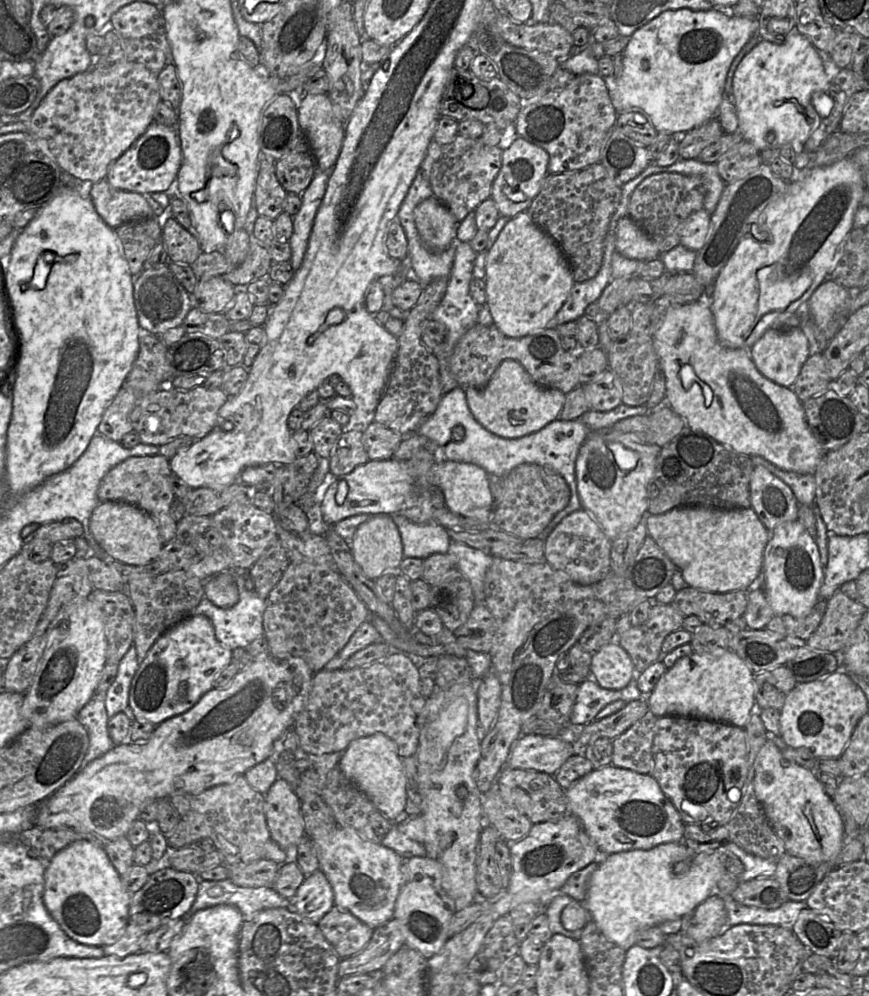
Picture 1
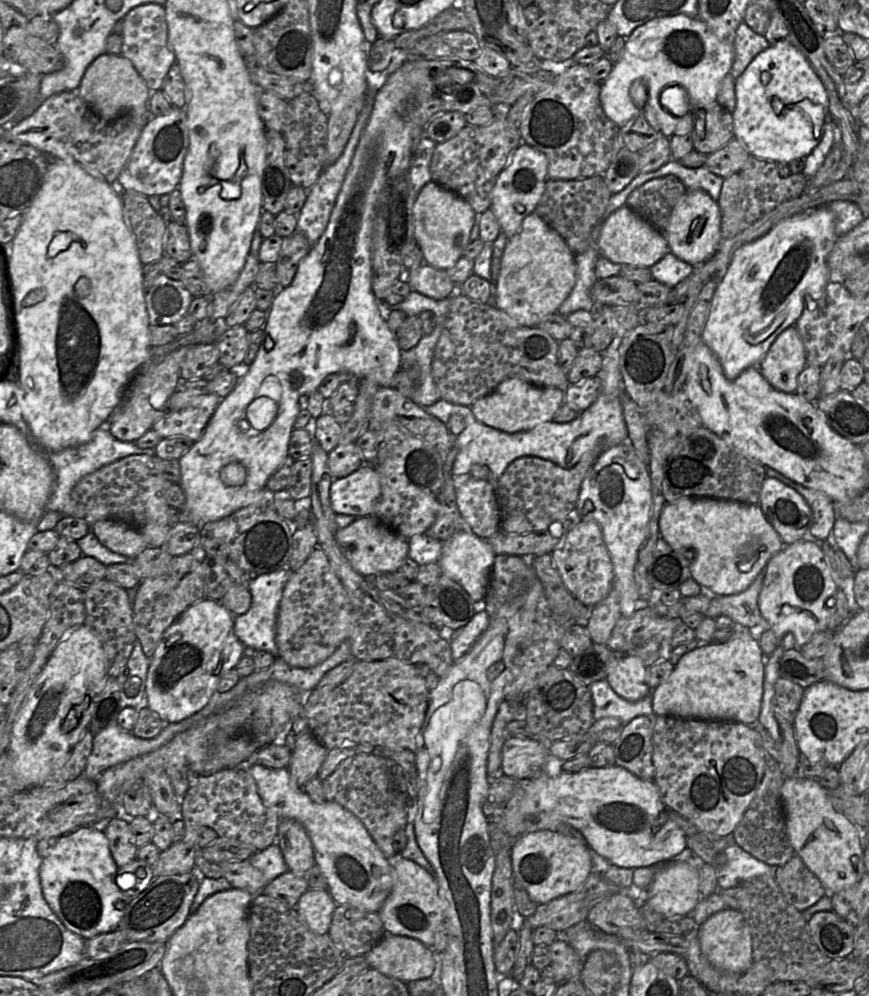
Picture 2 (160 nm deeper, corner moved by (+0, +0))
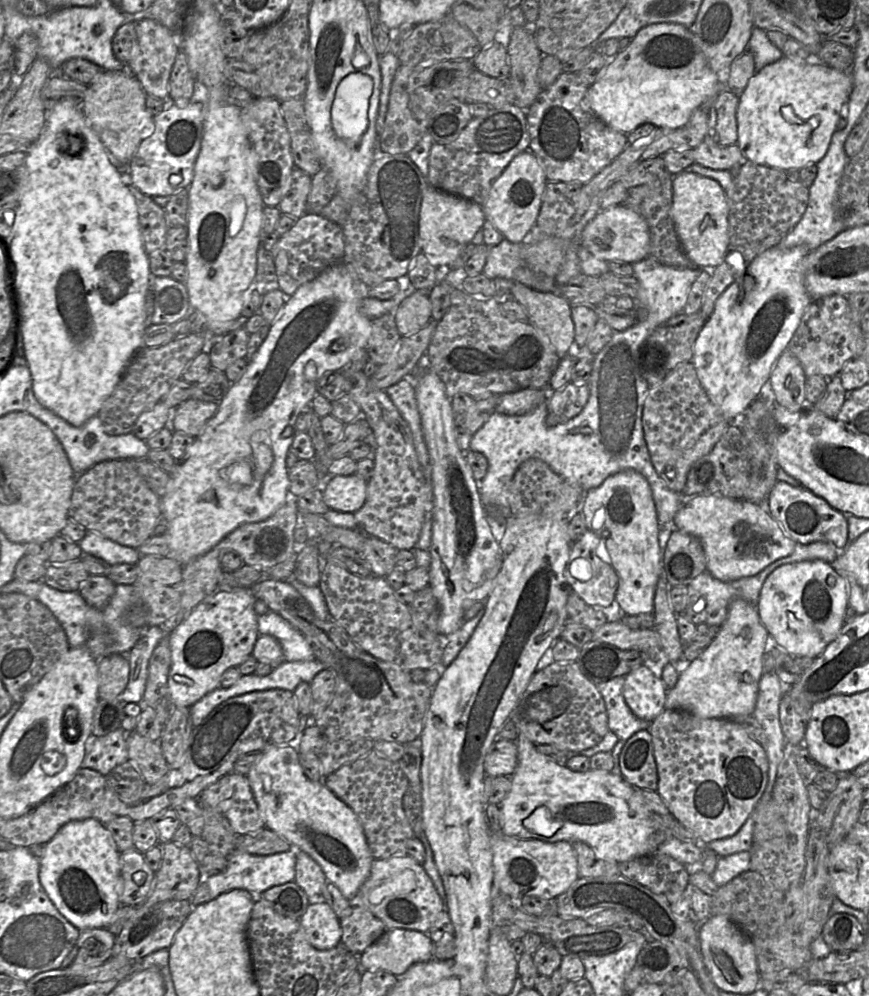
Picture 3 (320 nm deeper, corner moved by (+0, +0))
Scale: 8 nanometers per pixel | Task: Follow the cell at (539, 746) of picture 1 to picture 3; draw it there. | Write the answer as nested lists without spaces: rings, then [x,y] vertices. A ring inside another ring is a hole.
[[[496,740],[485,757],[484,770],[486,775],[508,776],[516,770],[518,765],[518,749],[515,742],[510,740]]]

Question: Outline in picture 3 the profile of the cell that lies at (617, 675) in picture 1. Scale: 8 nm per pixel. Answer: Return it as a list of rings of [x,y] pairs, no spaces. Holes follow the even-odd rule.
[[[646,664],[625,676],[623,696],[631,711],[640,719],[652,722],[665,710],[667,688]]]

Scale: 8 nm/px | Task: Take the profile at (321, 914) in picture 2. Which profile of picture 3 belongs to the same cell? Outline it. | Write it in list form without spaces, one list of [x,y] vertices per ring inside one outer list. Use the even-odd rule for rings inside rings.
[[[327,902],[310,903],[300,922],[308,941],[318,950],[334,948],[341,941],[340,919]]]

